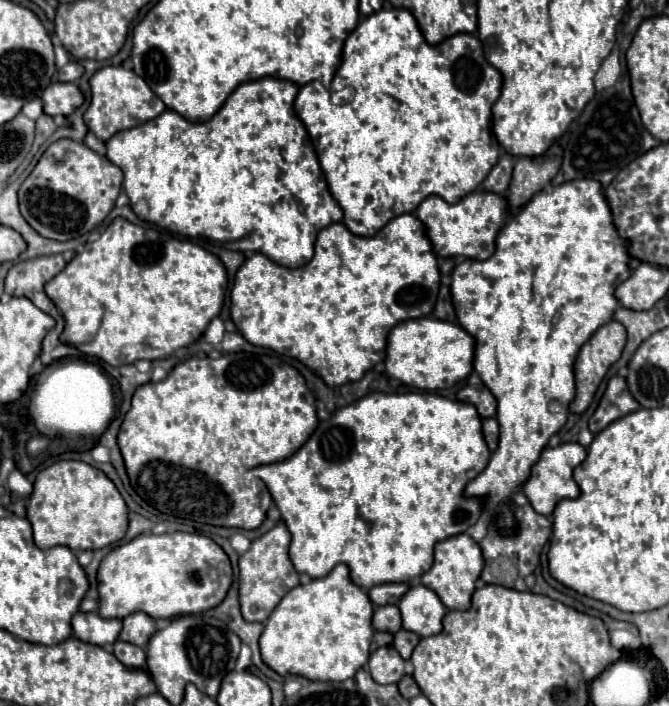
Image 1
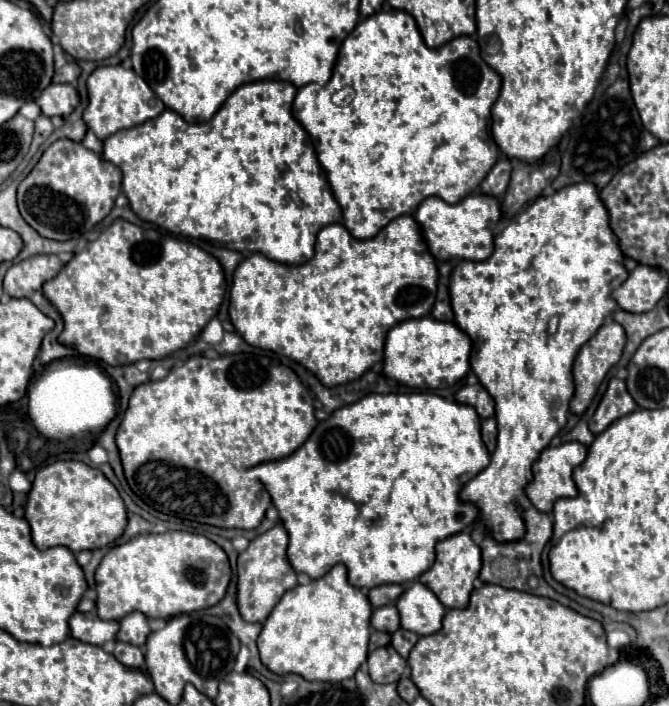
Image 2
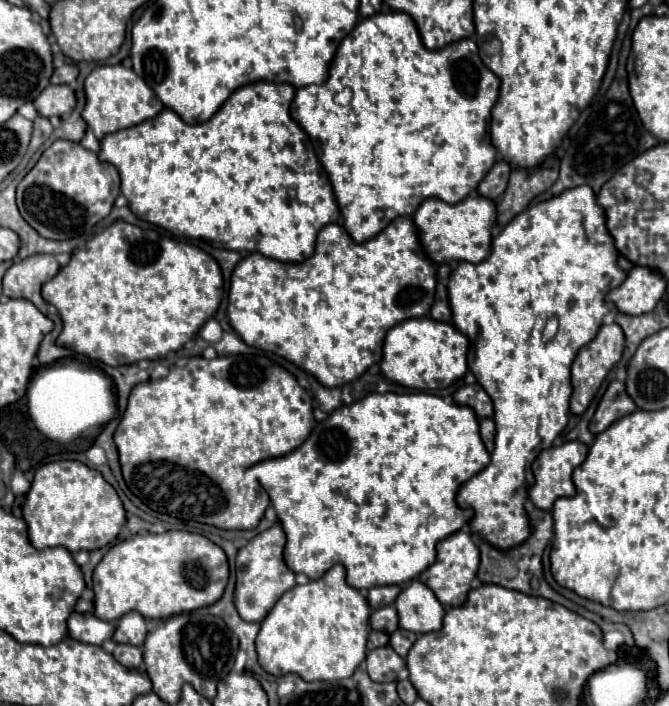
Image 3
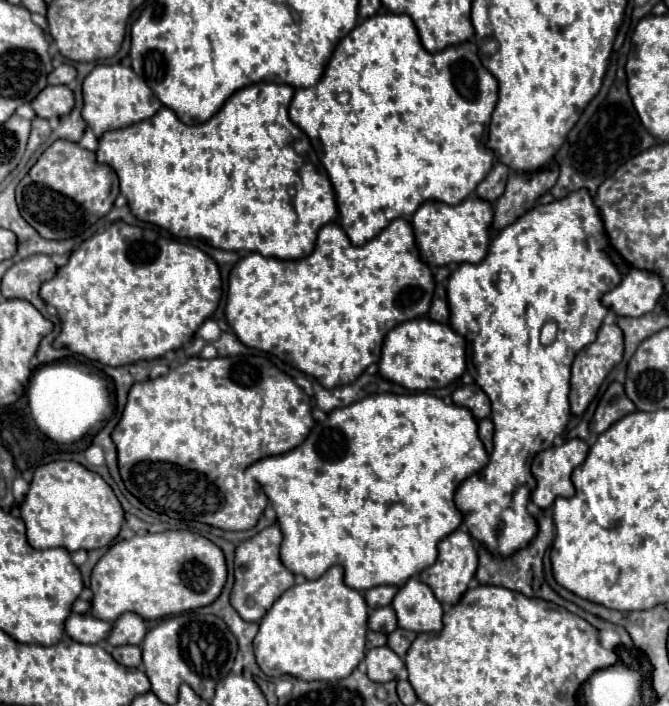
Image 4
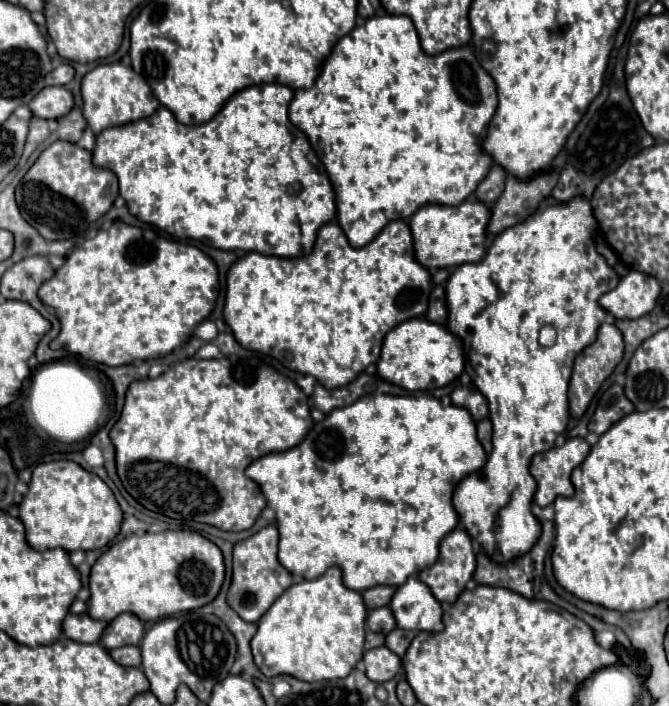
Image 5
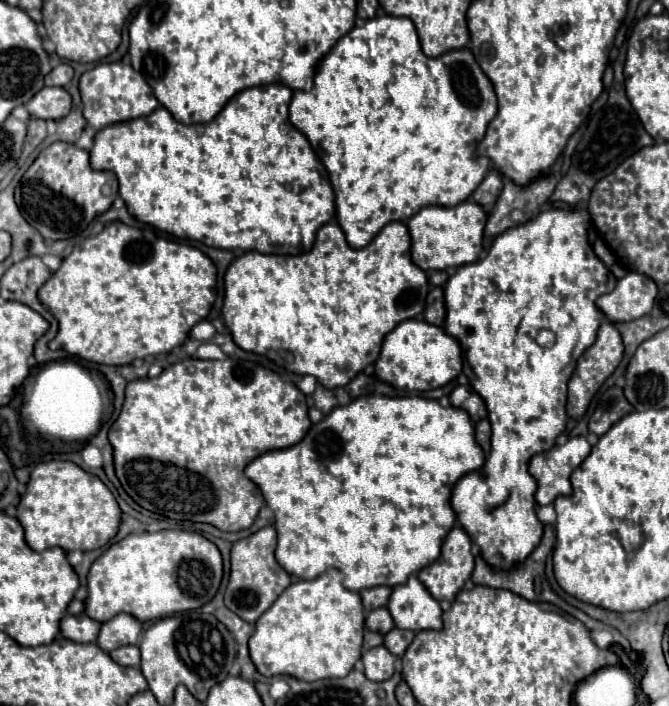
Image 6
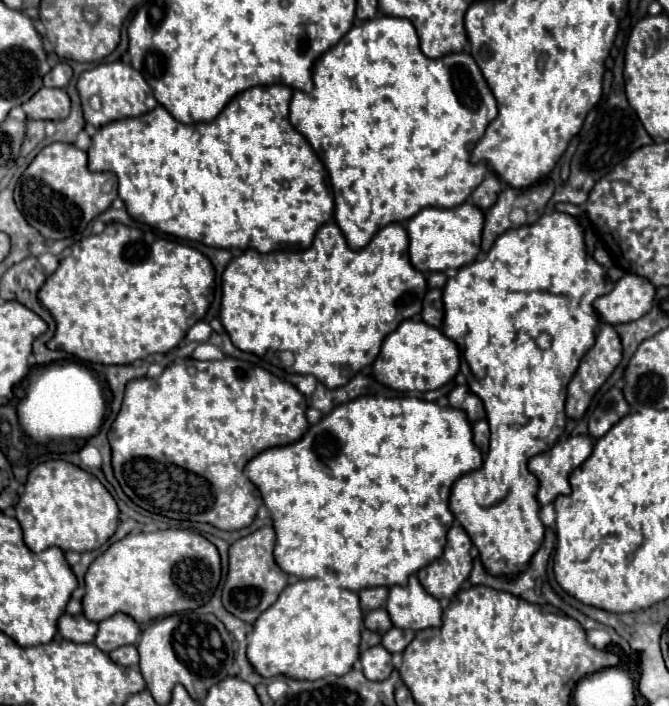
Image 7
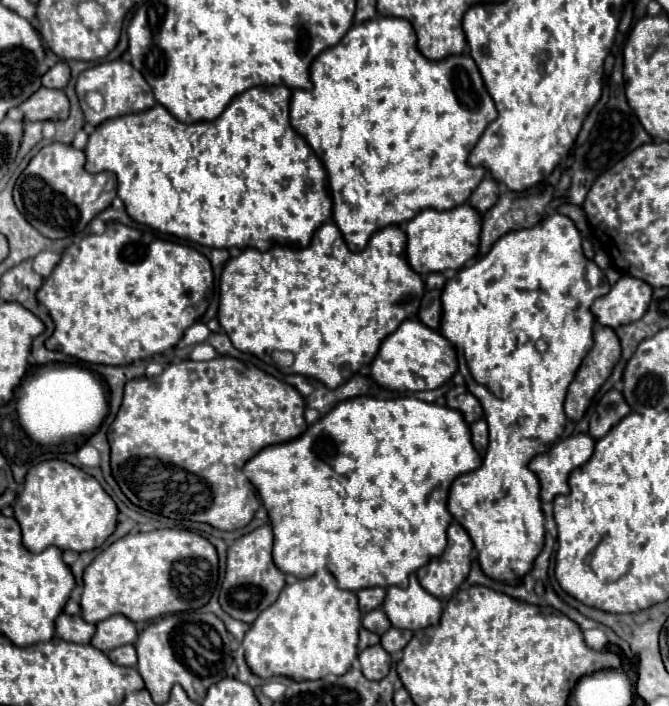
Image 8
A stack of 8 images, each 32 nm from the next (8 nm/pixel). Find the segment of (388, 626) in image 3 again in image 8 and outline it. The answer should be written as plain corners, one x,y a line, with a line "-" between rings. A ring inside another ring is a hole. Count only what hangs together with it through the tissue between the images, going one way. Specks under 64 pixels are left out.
376,608
376,610
368,612
368,614
364,614
362,624
364,624
366,630
376,632
376,634
384,634
392,626
390,620
388,620
388,616
386,616
386,612
382,608

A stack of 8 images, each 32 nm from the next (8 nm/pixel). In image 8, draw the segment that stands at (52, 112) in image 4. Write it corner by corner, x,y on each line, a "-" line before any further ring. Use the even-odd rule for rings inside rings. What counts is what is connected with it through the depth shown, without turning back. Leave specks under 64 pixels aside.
40,88
34,92
24,104
20,104
20,110
24,112
26,120
66,120
70,102
64,90
50,90

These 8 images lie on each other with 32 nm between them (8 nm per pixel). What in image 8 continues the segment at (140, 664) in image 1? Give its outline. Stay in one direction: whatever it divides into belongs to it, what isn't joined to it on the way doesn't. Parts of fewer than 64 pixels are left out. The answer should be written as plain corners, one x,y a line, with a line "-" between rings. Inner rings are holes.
132,644
114,648
112,652
108,652
108,658
118,666
136,666
136,648

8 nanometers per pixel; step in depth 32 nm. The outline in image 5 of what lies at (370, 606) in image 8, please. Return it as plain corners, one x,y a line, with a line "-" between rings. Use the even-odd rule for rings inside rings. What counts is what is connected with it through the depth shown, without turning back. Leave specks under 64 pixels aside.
374,586
370,590
364,590
362,596
364,596
364,604
368,610
374,610
374,608
380,608
380,606
388,606
392,596
394,596
396,588
394,586

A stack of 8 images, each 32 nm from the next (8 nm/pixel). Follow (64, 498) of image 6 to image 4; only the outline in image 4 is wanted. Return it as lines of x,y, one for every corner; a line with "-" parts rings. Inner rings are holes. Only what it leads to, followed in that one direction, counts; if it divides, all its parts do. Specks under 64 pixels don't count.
72,460
50,462
34,470
20,514
26,522
28,542
36,550
58,546
68,552
104,548
118,536
124,522
124,510
114,490
102,480
100,474

